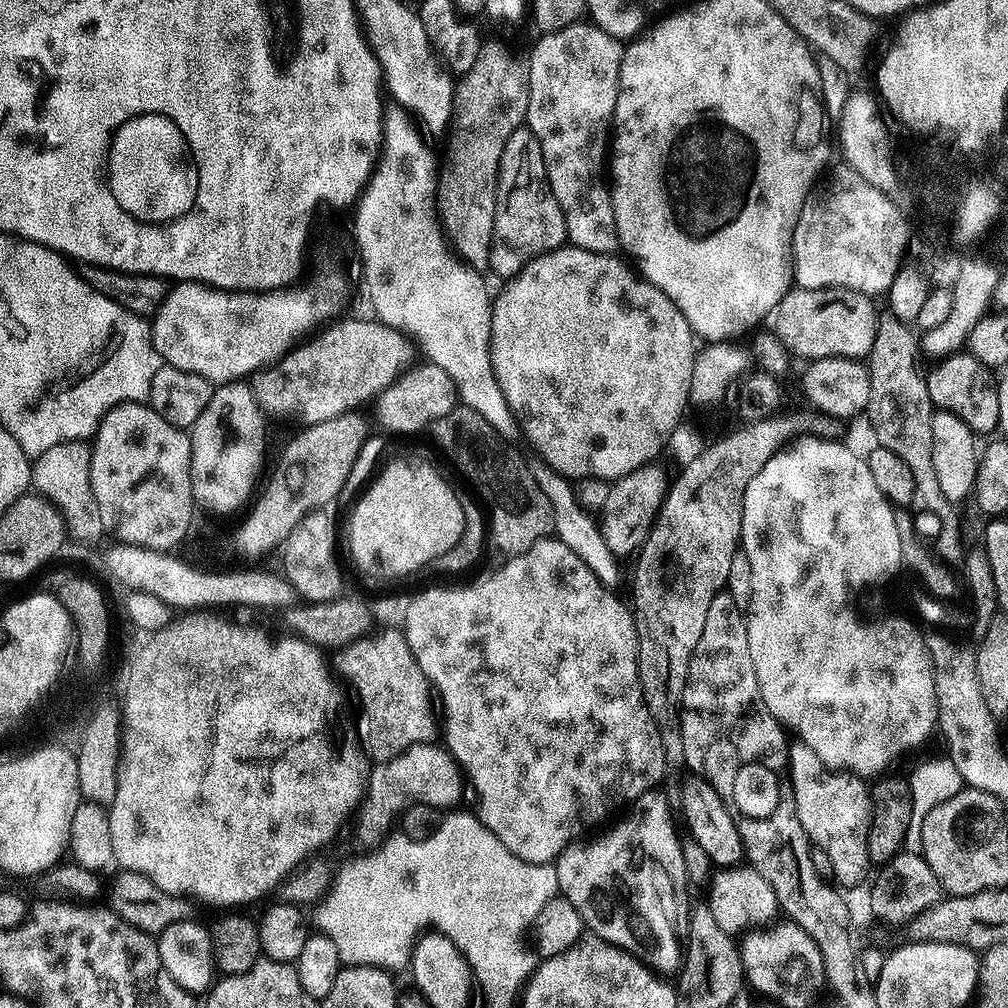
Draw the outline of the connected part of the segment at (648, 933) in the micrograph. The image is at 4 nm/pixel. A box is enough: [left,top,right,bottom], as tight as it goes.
[554,791,689,974]

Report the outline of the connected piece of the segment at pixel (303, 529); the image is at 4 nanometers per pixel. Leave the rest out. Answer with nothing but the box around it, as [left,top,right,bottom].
[282,510,345,604]

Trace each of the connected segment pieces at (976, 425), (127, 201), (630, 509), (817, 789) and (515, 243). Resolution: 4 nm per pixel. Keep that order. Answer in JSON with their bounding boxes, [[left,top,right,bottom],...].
[[926,350,999,434],[108,115,200,223],[598,463,669,558],[791,770,872,884],[488,126,567,278]]

